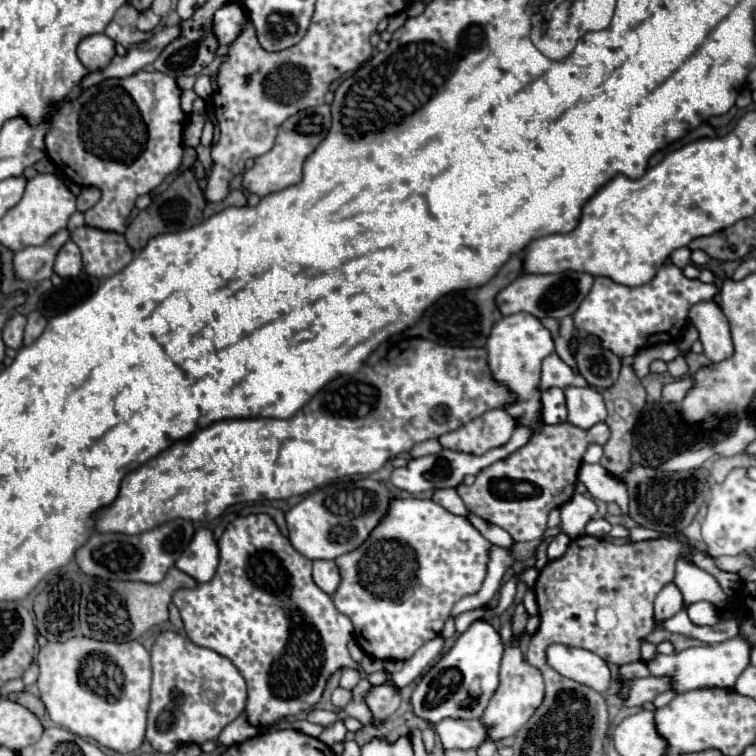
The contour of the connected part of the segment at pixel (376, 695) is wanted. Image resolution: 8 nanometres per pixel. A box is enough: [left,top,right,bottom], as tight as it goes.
[367,686,401,720]

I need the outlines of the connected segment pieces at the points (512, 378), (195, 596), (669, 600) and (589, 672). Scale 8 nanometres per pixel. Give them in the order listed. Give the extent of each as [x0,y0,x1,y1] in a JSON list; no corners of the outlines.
[[487,312,555,430],[173,514,443,726],[655,584,681,628],[547,644,611,692]]

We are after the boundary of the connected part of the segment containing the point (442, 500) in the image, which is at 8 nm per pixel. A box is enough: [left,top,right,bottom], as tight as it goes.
[433,488,469,516]

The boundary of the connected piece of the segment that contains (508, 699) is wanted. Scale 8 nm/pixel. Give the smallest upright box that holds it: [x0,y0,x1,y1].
[481,642,545,742]

